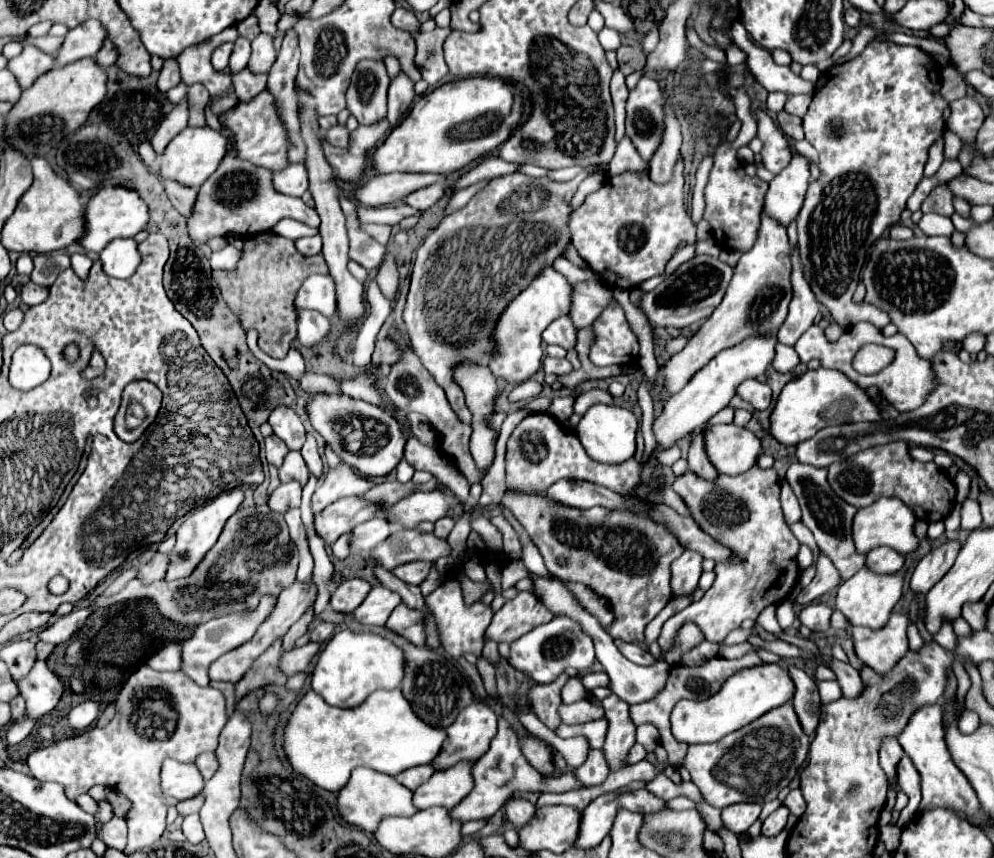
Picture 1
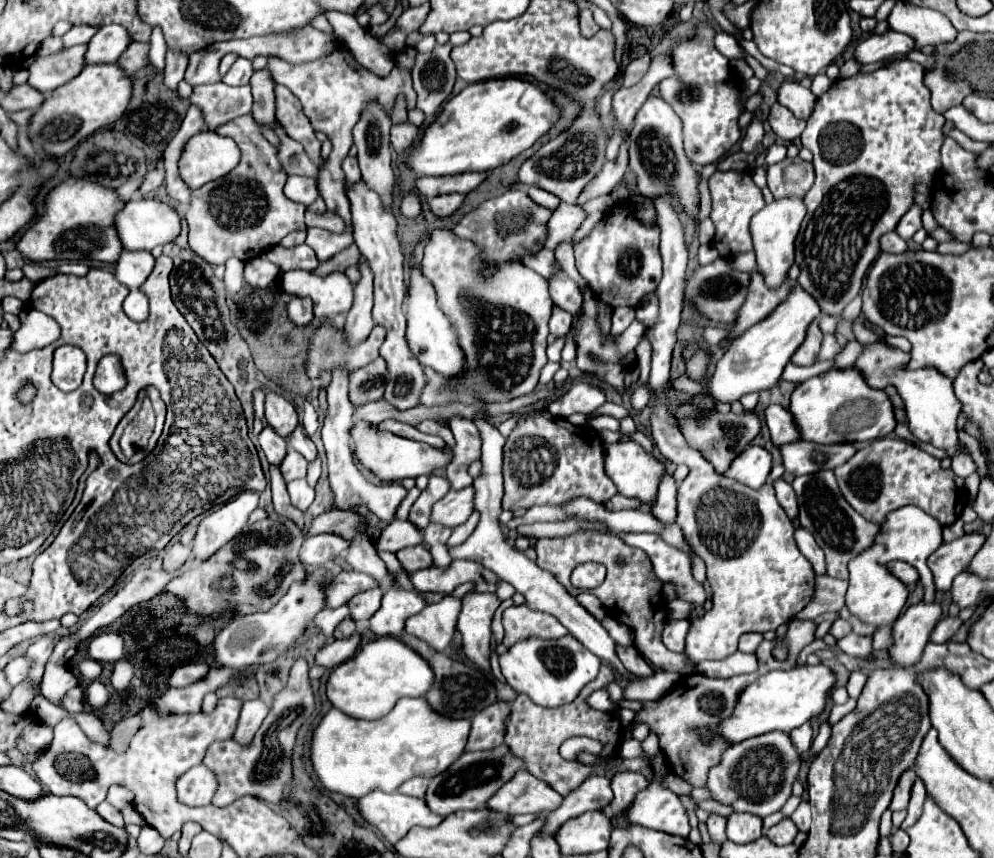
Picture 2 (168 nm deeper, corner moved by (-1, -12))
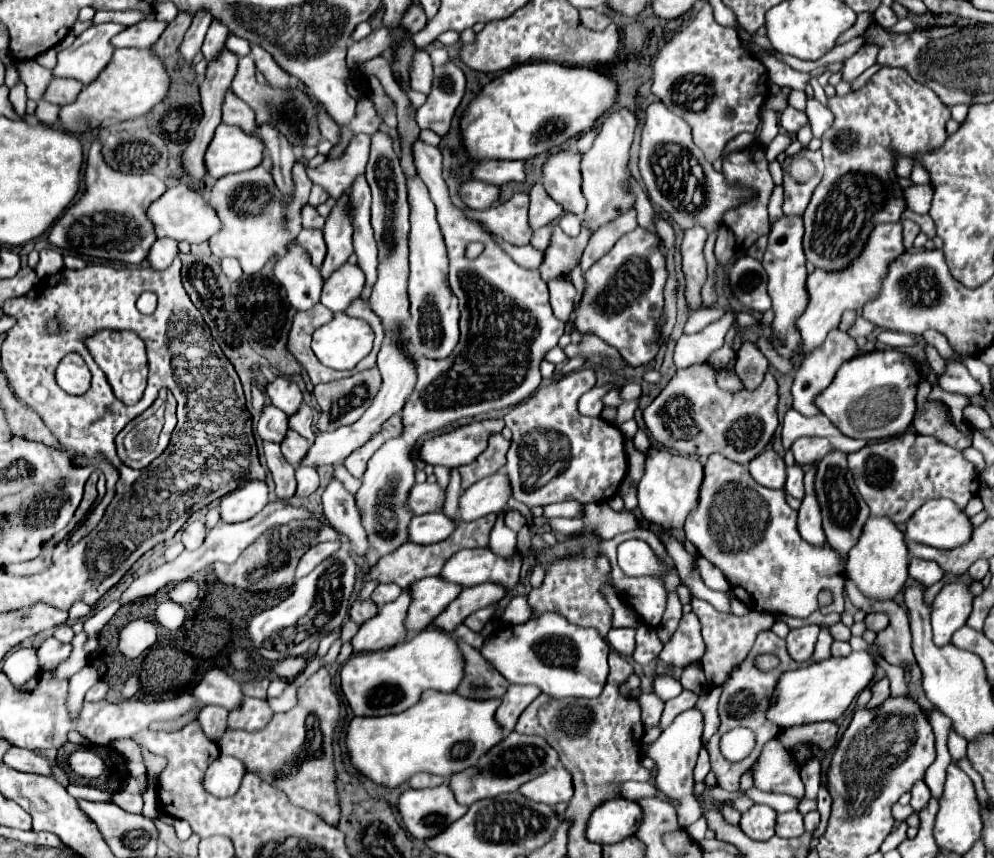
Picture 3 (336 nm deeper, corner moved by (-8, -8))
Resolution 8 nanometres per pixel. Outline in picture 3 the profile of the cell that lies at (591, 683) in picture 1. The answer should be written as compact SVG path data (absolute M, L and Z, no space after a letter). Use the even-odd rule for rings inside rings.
M657 674L657 676L653 678L653 692L655 692L663 702L675 698L681 690L683 690L681 682L679 682L677 678L669 676L669 674Z

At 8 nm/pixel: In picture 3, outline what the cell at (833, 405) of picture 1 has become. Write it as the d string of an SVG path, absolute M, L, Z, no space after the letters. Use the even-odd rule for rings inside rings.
M873 350L845 362L829 388L817 394L815 406L847 438L881 440L903 434L915 414L915 384L919 366L897 350Z

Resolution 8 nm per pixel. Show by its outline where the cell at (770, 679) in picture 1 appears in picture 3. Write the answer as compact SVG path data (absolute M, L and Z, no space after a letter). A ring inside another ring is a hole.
M871 646L869 652L851 652L845 658L827 658L793 672L783 672L773 690L773 702L765 712L765 718L781 730L841 718L853 698L871 682L875 672L875 652L875 646ZM803 716L815 716L815 720L803 720Z

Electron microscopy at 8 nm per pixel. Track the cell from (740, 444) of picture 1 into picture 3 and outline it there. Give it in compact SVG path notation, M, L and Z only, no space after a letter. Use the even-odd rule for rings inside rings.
M763 450L749 462L749 472L765 488L783 488L785 462L775 450Z

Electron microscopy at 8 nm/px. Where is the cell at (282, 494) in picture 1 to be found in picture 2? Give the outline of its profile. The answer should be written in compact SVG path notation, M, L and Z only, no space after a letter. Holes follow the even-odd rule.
M300 478L300 480L292 480L288 482L288 492L290 492L290 498L292 498L292 504L300 510L306 510L312 500L314 500L314 488L308 486L306 478Z

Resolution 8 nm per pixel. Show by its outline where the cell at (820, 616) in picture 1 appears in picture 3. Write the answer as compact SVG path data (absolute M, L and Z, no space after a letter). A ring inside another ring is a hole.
M867 614L863 622L865 622L865 626L867 626L869 630L879 632L879 630L883 630L883 628L887 626L887 616L885 616L885 614Z

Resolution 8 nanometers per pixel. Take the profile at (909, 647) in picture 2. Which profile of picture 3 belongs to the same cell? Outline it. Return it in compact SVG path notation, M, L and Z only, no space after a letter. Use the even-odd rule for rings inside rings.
M953 582L945 584L941 592L931 602L931 626L933 626L933 644L949 644L955 630L965 624L969 616L973 596L967 592L967 584Z

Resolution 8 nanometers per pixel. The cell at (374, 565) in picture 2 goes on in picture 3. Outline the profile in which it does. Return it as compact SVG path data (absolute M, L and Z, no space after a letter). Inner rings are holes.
M335 478L323 492L323 514L327 520L349 538L351 548L357 556L365 558L369 552L369 540L361 524L361 514L355 498L345 490L345 486Z

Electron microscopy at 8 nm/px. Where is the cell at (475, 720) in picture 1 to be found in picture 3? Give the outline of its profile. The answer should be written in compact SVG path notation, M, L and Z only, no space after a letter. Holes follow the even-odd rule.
M509 686L505 698L501 700L501 706L495 714L497 724L505 730L505 732L513 732L515 724L521 716L521 712L539 696L541 692L535 686Z

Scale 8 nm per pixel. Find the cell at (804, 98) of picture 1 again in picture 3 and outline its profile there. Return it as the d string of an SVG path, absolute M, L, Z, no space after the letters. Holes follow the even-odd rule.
M787 106L781 114L779 114L779 124L783 126L785 132L795 134L799 128L803 128L807 124L807 118L801 110L795 110L793 106Z

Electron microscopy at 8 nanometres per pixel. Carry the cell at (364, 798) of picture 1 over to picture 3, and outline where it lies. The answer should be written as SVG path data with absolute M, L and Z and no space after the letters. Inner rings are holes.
M445 784L423 790L409 788L397 798L393 808L397 808L405 830L415 840L425 840L433 834L439 834L467 810L467 806L455 802L453 792Z

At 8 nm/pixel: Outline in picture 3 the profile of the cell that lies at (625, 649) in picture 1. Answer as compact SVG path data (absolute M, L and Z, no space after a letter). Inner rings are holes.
M611 628L607 642L623 656L633 656L635 652L635 630L633 628Z

